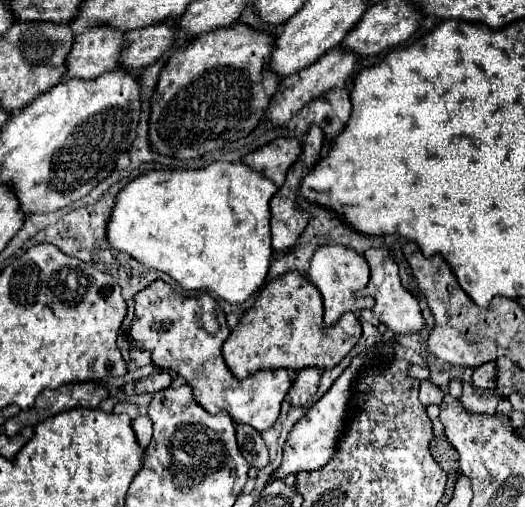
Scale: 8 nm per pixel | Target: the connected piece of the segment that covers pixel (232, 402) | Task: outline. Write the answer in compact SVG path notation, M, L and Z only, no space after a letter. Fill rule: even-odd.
M154 281L150 287L136 293L134 301L136 301L136 317L134 317L132 327L130 327L132 345L138 347L138 349L148 349L152 353L154 363L166 363L168 369L172 369L180 377L184 377L186 383L192 385L192 389L194 389L194 399L208 413L216 415L220 411L228 411L230 417L236 423L246 423L246 425L250 425L254 429L258 429L260 433L270 429L276 423L276 419L280 415L280 405L282 405L282 401L284 401L284 397L286 397L286 393L288 393L288 389L292 385L286 369L274 369L274 371L264 369L264 371L258 371L252 377L244 379L244 381L236 379L230 373L230 369L226 367L224 357L222 357L222 345L228 339L230 329L226 325L224 311L220 309L220 305L208 293L186 297L186 295L180 295L180 293L172 291L172 287L168 283Z

